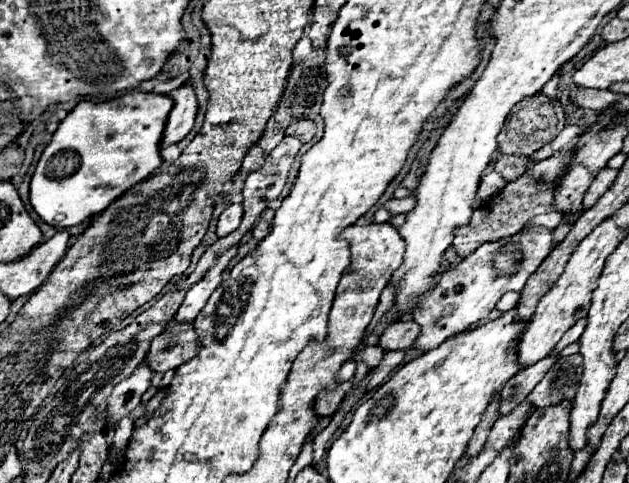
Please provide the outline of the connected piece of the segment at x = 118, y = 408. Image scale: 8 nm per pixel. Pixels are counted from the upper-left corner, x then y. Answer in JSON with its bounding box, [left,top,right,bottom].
[107,362,153,418]

